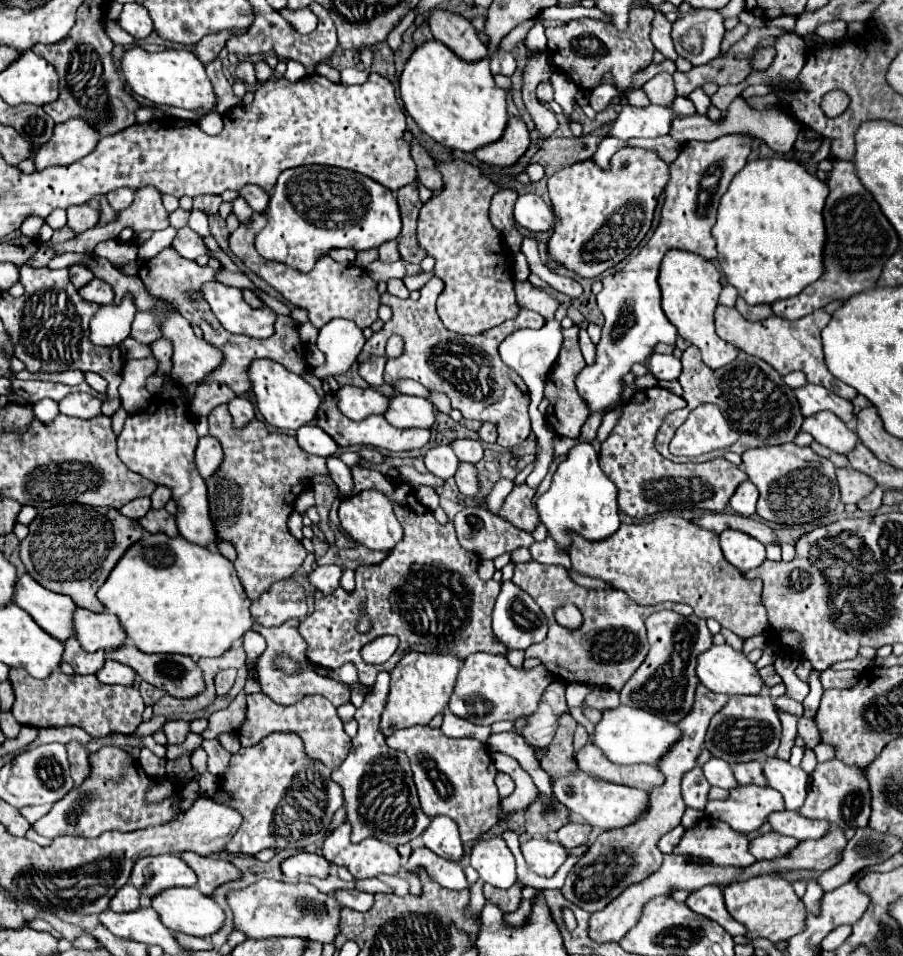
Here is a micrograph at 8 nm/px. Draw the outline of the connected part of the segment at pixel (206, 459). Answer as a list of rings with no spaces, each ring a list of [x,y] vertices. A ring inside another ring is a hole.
[[[211,436],[201,438],[195,450],[195,464],[197,464],[199,474],[203,478],[209,478],[219,468],[219,462],[223,462],[223,450],[219,442]]]

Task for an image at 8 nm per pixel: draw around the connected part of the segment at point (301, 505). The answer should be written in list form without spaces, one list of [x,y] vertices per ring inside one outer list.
[[[307,490],[307,492],[303,492],[303,494],[297,498],[295,510],[297,510],[301,516],[305,516],[305,512],[307,512],[311,506],[315,506],[315,498],[313,498],[313,492]]]

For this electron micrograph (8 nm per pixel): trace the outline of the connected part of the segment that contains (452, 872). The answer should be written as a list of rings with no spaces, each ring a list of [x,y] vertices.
[[[427,848],[413,850],[409,862],[405,864],[405,870],[413,872],[413,874],[417,874],[419,868],[425,868],[429,878],[435,880],[441,888],[447,888],[447,890],[467,888],[467,878],[465,878],[461,864],[459,862],[447,862]]]

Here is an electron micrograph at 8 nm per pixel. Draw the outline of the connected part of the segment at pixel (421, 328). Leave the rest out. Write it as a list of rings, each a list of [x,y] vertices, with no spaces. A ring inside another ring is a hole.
[[[431,278],[425,286],[423,286],[423,294],[419,300],[401,300],[395,298],[391,294],[383,294],[381,302],[389,304],[393,308],[393,318],[389,322],[385,322],[385,326],[375,332],[363,348],[363,354],[359,356],[359,362],[371,358],[371,356],[383,356],[385,354],[385,344],[393,334],[403,336],[405,340],[405,352],[401,358],[389,358],[387,366],[385,366],[385,382],[393,384],[399,378],[411,378],[421,382],[425,388],[435,390],[435,392],[445,392],[451,398],[451,404],[455,410],[459,410],[463,414],[463,418],[467,420],[481,420],[481,422],[497,422],[499,428],[499,446],[503,448],[515,448],[519,446],[515,440],[515,428],[511,428],[511,422],[521,422],[521,436],[527,436],[527,432],[523,432],[523,422],[519,418],[525,418],[527,414],[521,410],[525,406],[525,398],[513,404],[513,400],[509,398],[511,390],[515,390],[519,394],[519,388],[509,386],[509,378],[519,378],[513,370],[509,370],[501,358],[499,358],[499,344],[513,334],[519,328],[541,328],[545,324],[545,318],[533,310],[521,310],[517,318],[507,320],[503,326],[497,326],[495,330],[487,330],[479,336],[461,336],[455,334],[451,330],[447,330],[441,322],[441,318],[437,316],[435,310],[435,302],[439,298],[439,294],[443,292],[443,282],[439,282],[439,278]],[[495,390],[503,390],[503,396],[493,402],[491,396]]]

